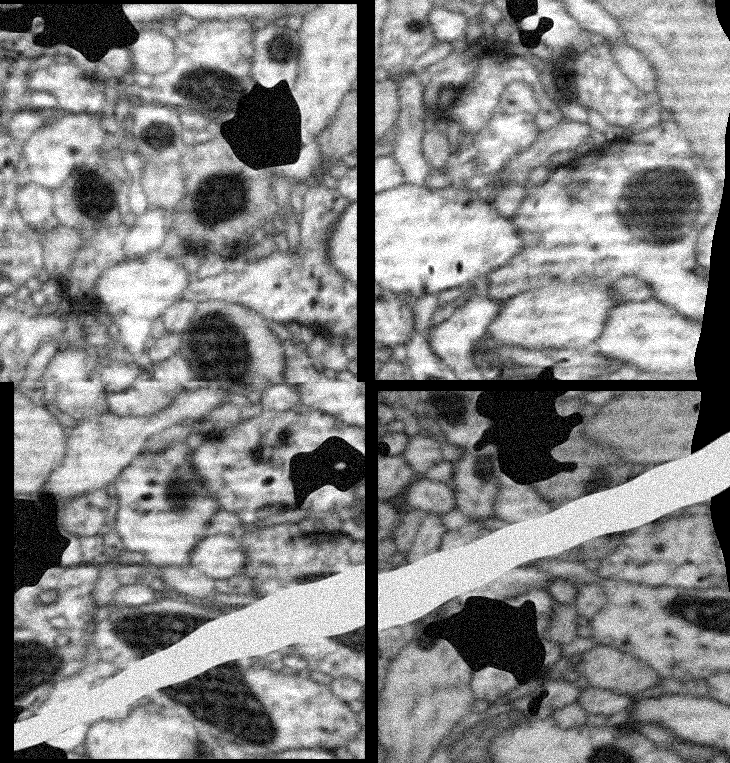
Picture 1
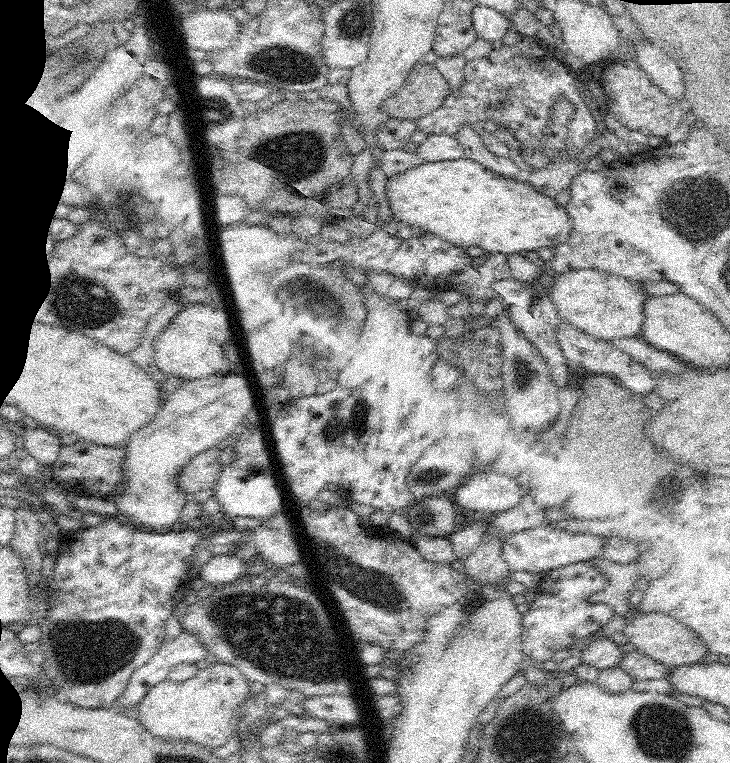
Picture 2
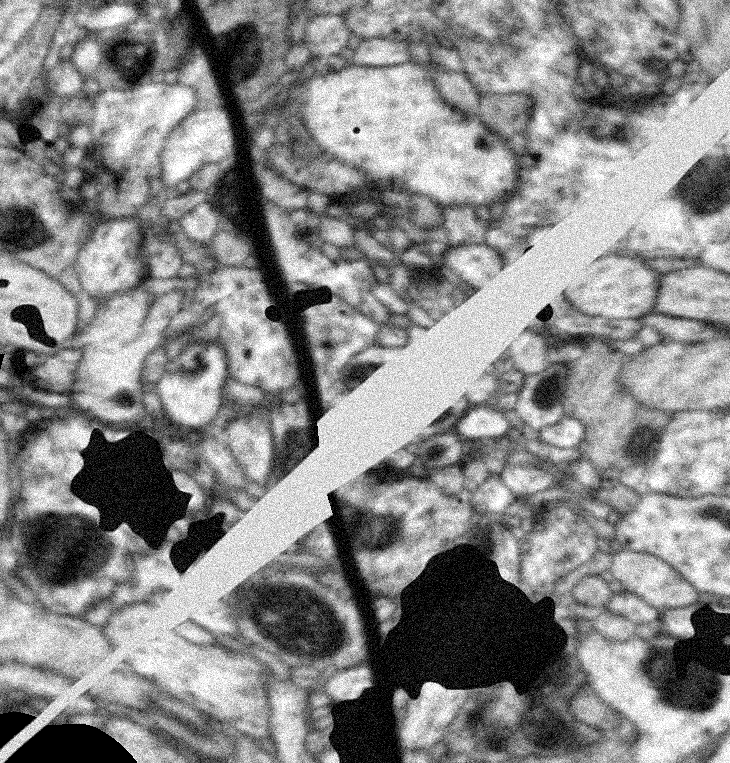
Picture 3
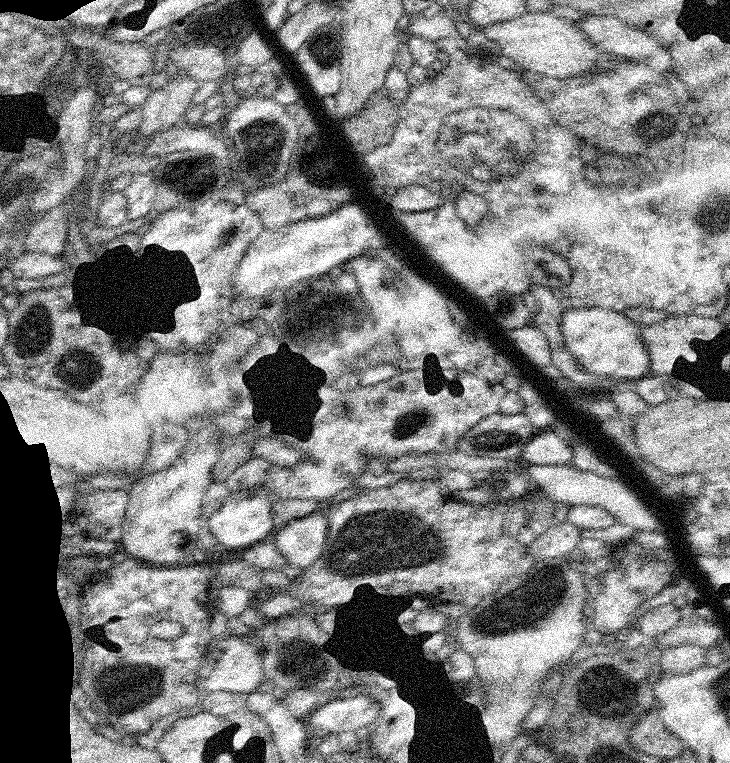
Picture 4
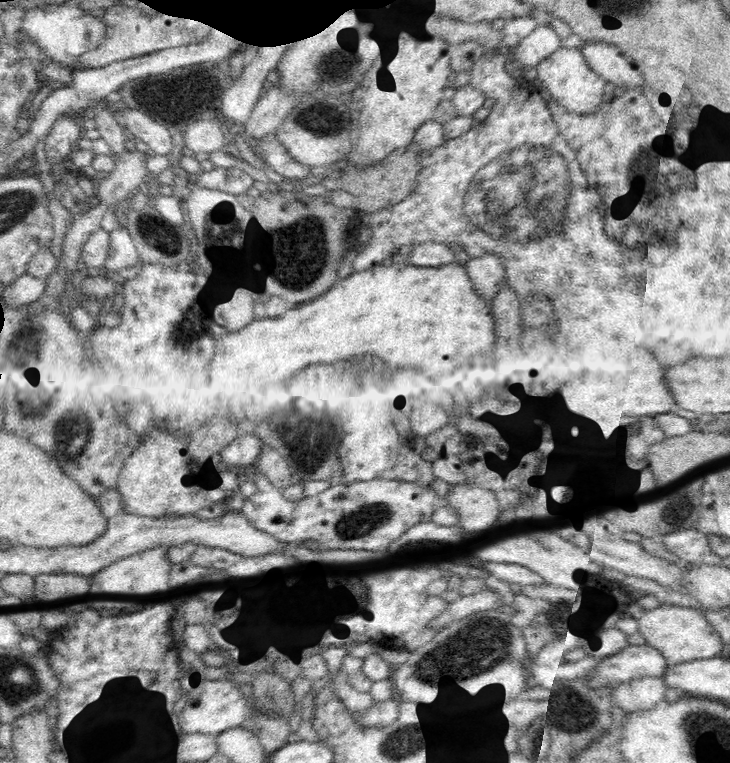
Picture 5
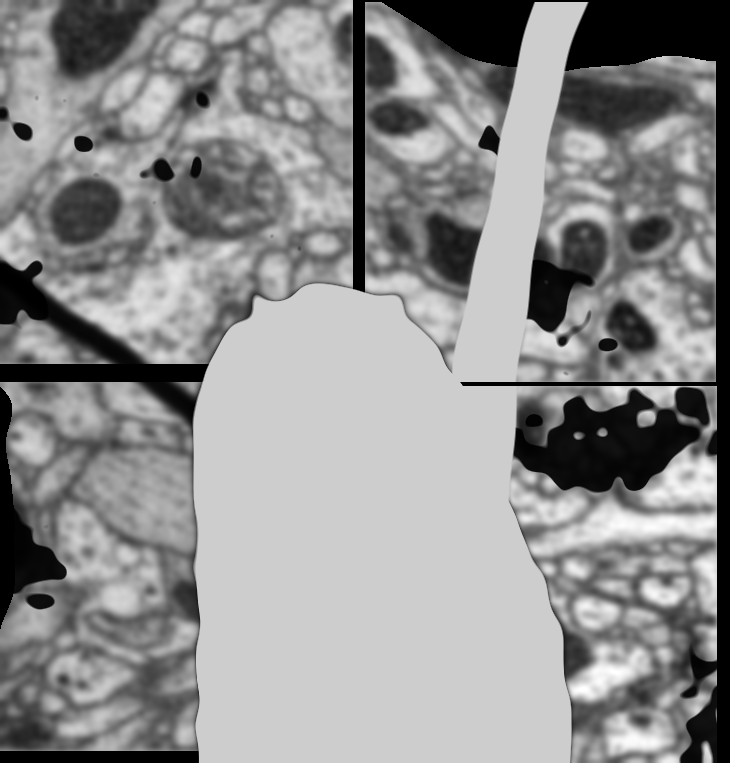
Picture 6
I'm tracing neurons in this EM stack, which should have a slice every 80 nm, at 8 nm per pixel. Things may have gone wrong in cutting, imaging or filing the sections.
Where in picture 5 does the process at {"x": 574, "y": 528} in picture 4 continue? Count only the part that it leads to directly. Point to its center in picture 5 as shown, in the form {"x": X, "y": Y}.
{"x": 489, "y": 600}

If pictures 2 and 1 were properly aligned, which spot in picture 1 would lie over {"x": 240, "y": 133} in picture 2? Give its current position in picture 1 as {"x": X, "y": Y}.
{"x": 181, "y": 167}

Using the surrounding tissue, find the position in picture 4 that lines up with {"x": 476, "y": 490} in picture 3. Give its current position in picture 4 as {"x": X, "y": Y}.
{"x": 544, "y": 524}

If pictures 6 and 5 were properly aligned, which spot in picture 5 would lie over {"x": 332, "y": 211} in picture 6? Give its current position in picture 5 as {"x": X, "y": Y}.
{"x": 414, "y": 230}

